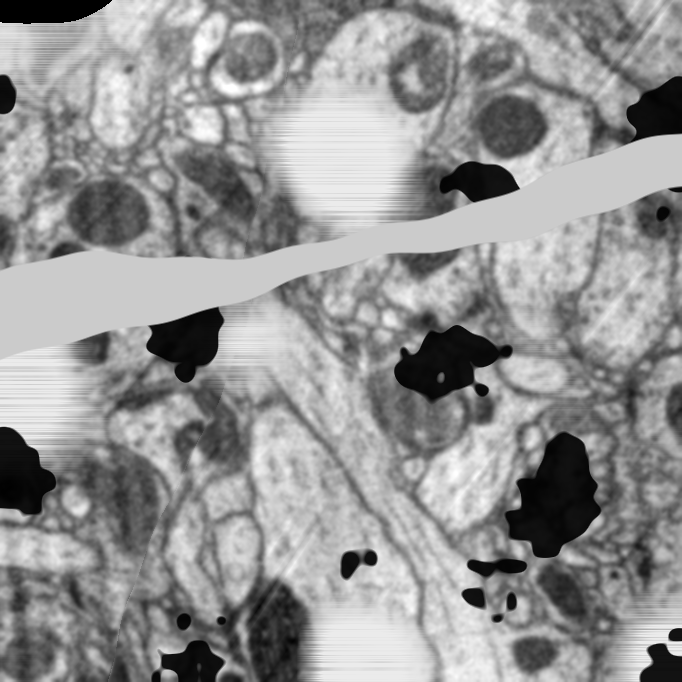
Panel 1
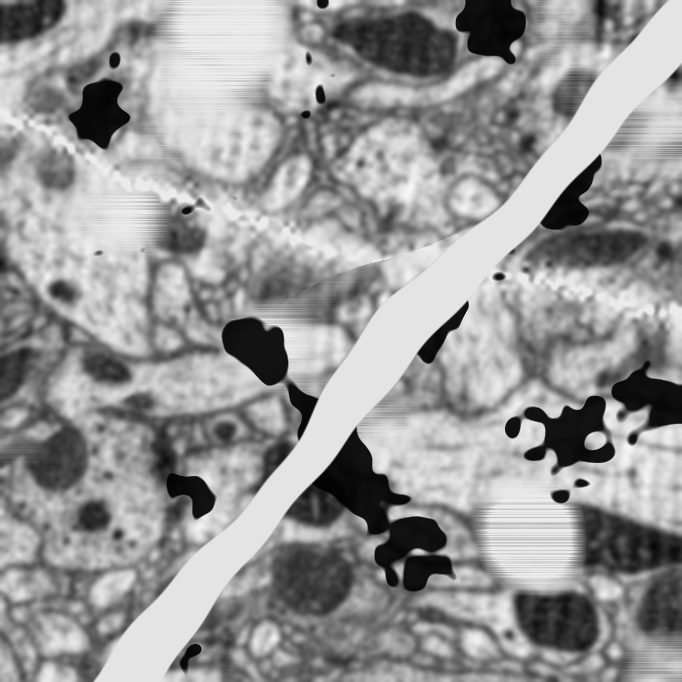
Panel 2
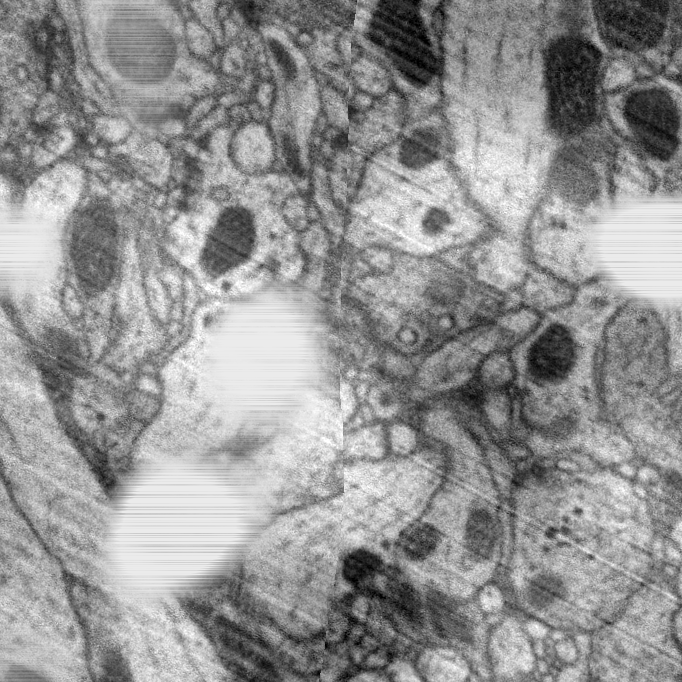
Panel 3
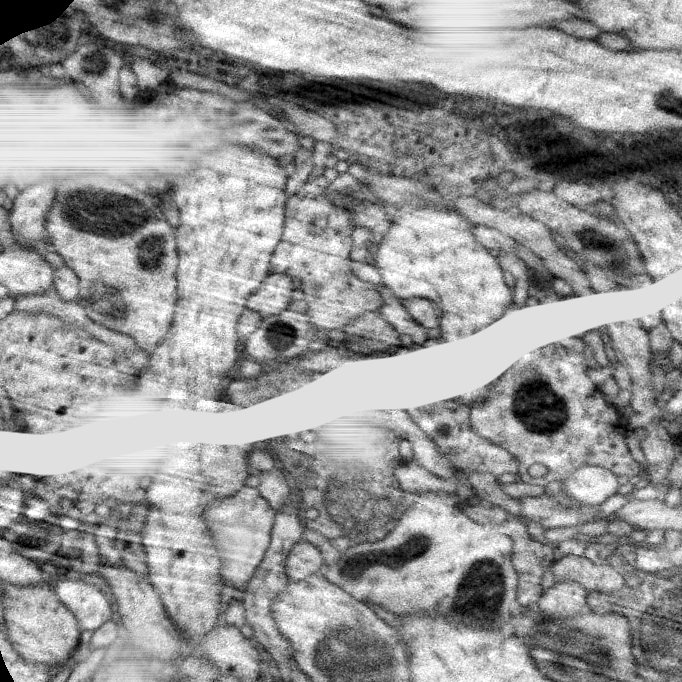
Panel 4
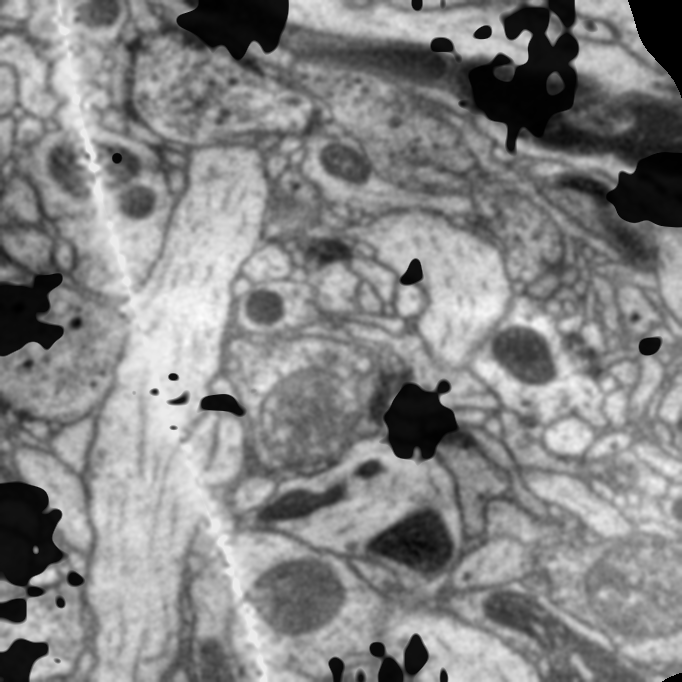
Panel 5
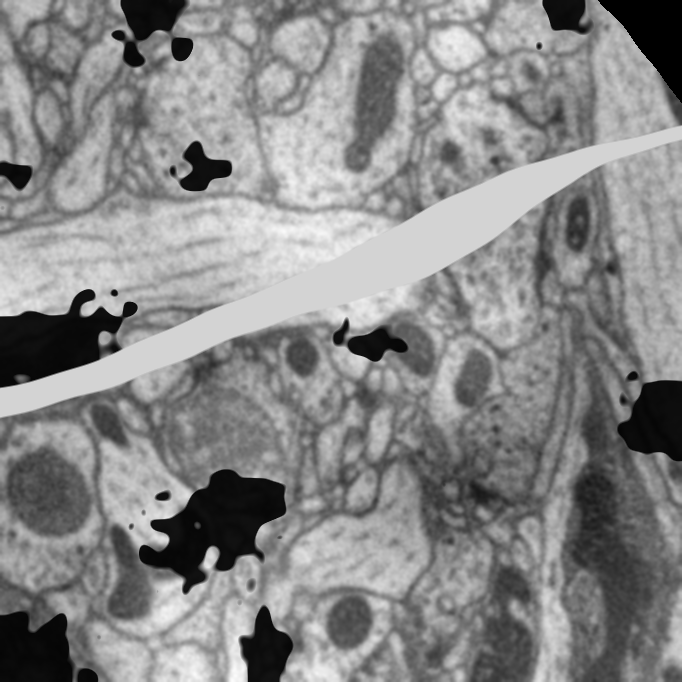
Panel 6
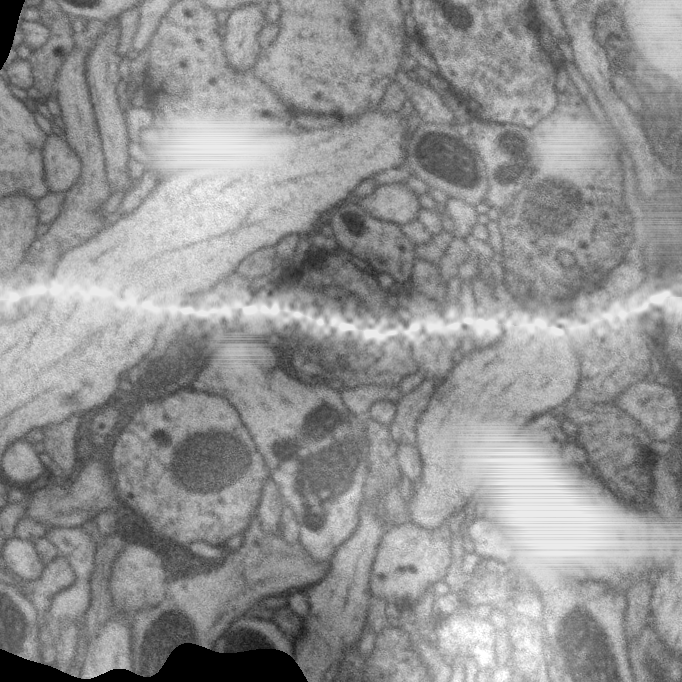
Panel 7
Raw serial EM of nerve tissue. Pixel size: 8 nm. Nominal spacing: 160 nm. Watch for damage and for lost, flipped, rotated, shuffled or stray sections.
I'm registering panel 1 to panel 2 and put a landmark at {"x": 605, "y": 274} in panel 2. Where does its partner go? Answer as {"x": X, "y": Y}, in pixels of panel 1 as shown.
{"x": 557, "y": 627}

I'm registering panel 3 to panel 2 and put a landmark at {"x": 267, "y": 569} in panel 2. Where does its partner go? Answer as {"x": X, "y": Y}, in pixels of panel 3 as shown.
{"x": 623, "y": 406}

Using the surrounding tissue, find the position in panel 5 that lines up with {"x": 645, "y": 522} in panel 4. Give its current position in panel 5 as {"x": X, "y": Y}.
{"x": 618, "y": 470}

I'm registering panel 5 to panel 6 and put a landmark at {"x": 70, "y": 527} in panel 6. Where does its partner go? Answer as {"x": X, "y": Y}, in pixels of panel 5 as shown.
{"x": 340, "y": 591}

